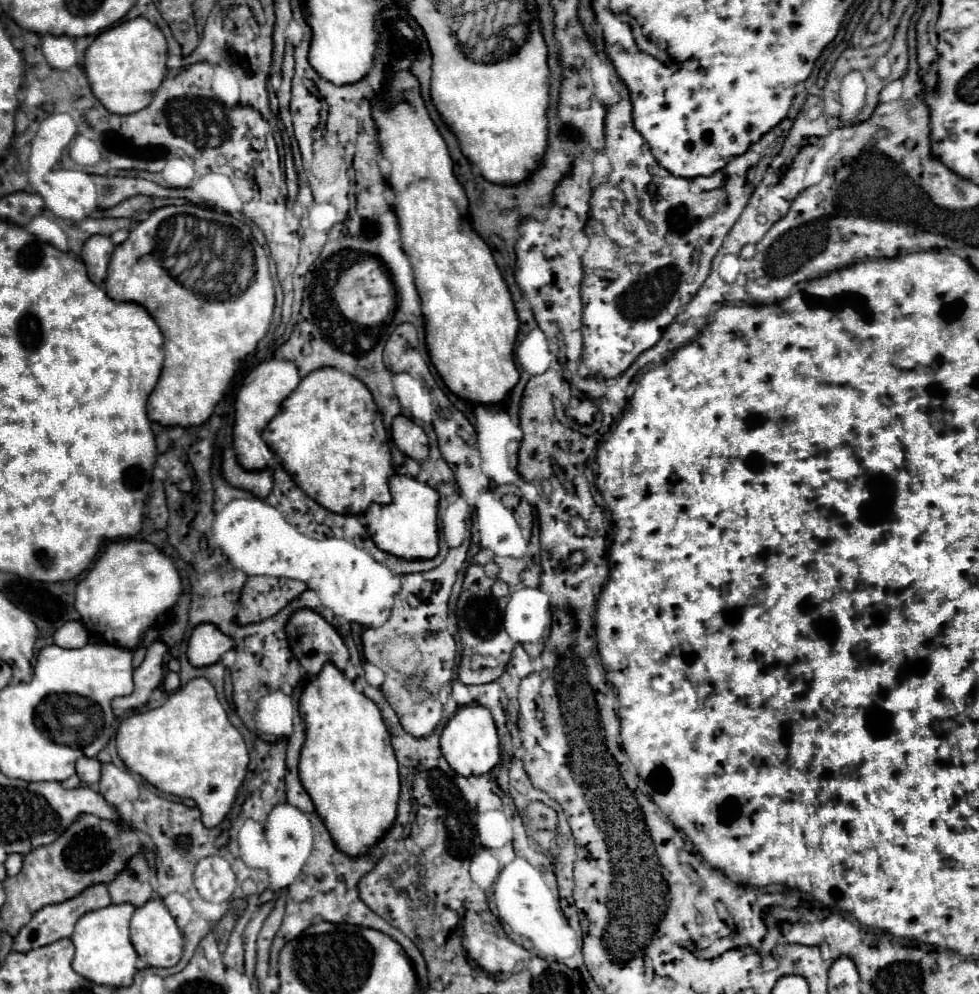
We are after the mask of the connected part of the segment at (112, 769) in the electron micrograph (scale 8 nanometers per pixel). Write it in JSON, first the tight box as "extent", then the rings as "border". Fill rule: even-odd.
{"extent":[99,763,139,807],"border":[[[105,763],[101,765],[99,793],[109,805],[117,807],[123,801],[135,801],[139,797],[139,785],[131,777],[131,773],[117,769],[113,763]]]}

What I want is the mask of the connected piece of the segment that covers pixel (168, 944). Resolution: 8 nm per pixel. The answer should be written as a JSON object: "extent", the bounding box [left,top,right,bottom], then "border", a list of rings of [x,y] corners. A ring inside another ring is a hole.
{"extent":[131,899,183,967],"border":[[[149,899],[143,907],[135,909],[131,917],[131,943],[137,955],[149,967],[173,967],[179,963],[183,951],[183,935],[161,899]]]}

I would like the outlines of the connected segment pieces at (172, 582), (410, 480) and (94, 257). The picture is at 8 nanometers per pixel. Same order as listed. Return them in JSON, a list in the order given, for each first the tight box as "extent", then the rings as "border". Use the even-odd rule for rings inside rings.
[{"extent":[75,539,183,651],"border":[[[137,539],[111,541],[105,547],[105,551],[99,555],[95,565],[89,569],[85,579],[79,581],[75,589],[75,609],[81,615],[81,621],[91,637],[97,637],[97,641],[105,645],[115,645],[115,647],[135,651],[141,643],[141,635],[157,623],[157,617],[169,613],[171,607],[177,605],[181,591],[183,587],[175,565],[155,545]]]},{"extent":[365,475,439,559],"border":[[[393,475],[389,479],[393,501],[389,505],[371,503],[365,511],[367,531],[375,545],[401,559],[431,559],[439,551],[439,529],[437,529],[437,503],[439,493],[427,483],[407,475]]]},{"extent":[81,235,115,285],"border":[[[91,235],[85,241],[83,251],[81,251],[81,259],[83,259],[85,267],[87,267],[89,279],[95,285],[103,283],[103,279],[107,275],[107,265],[109,265],[113,249],[115,249],[115,245],[105,235]]]}]

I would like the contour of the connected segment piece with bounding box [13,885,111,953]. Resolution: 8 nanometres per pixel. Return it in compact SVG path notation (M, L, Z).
M93 885L89 889L85 889L79 897L75 899L69 899L65 903L57 903L57 905L47 905L43 907L41 911L37 911L33 915L33 919L19 931L19 935L15 937L15 943L13 943L13 951L19 951L19 953L27 953L31 949L37 949L37 947L43 947L43 945L49 945L49 943L55 943L63 937L71 937L73 935L73 927L77 923L77 919L89 911L95 911L95 909L103 909L111 905L111 897L107 893L107 885Z

